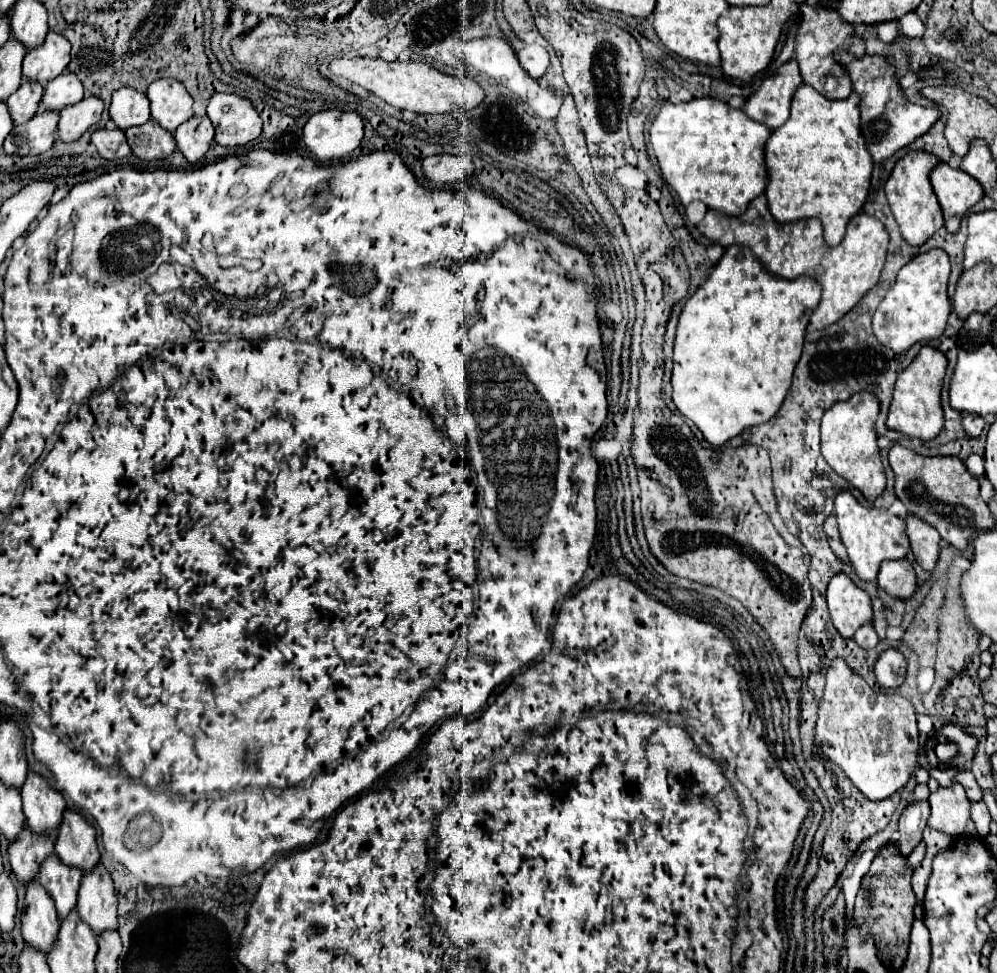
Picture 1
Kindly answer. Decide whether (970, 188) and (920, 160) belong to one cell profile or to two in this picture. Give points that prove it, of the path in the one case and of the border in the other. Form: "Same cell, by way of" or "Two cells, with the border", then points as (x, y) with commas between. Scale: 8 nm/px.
Two cells, with the border (942, 162), (940, 165), (937, 165), (935, 169), (933, 169), (933, 172), (930, 174), (930, 180), (944, 215), (944, 226)

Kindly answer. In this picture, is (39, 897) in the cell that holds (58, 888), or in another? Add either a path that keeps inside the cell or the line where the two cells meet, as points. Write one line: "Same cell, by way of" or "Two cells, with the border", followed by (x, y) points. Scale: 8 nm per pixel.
Two cells, with the border (36, 878), (49, 892), (50, 898), (54, 901), (60, 917)

